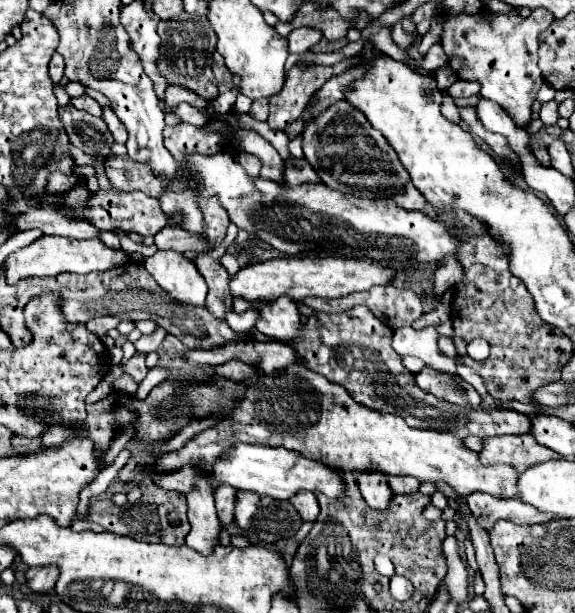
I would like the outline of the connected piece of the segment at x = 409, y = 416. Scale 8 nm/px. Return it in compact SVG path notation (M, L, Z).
M354 306L342 314L324 314L316 312L302 326L300 334L294 336L290 346L294 346L296 354L306 362L310 360L320 374L330 382L342 384L352 398L372 410L390 412L402 416L408 426L430 428L440 432L450 432L456 438L466 436L492 436L492 434L528 434L532 428L530 416L520 414L516 410L504 408L470 408L456 406L444 400L438 400L432 394L422 392L412 374L402 366L402 358L390 346L392 330L384 326L366 306Z

